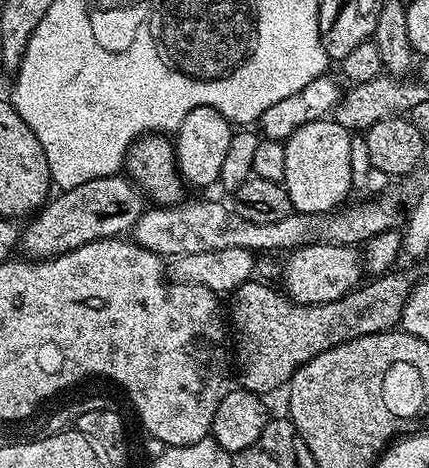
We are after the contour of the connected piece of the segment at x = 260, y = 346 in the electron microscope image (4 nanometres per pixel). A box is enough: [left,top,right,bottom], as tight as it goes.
[228,272,412,396]

